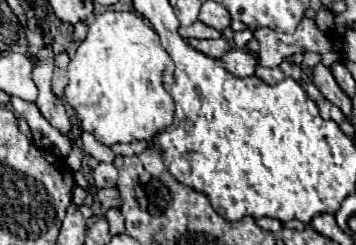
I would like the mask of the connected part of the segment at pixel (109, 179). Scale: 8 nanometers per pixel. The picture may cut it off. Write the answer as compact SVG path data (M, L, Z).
M100 162L94 168L92 176L94 176L96 188L114 188L116 180L118 180L118 172L116 172L114 164L104 164L104 162Z

